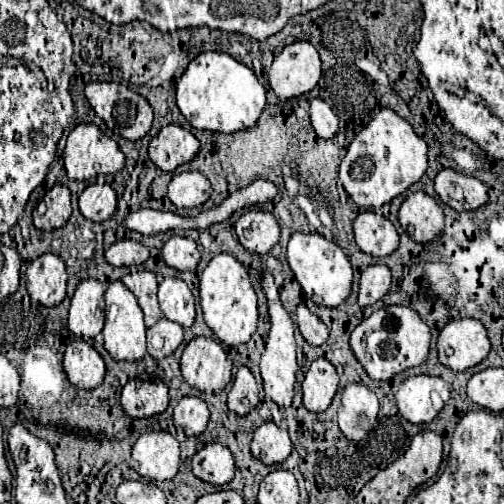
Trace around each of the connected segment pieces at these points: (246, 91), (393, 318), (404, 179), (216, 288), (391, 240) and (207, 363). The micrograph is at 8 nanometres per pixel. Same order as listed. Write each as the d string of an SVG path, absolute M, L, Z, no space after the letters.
M203 52L189 62L181 80L177 82L177 106L187 122L197 130L209 132L239 132L257 124L265 108L265 88L259 84L255 72L223 52Z
M385 306L381 310L375 310L351 332L349 344L371 380L389 382L395 374L419 366L427 358L429 340L431 332L415 310L407 306Z
M381 108L381 112L349 144L339 168L339 182L357 206L377 210L421 180L425 170L427 142L419 138L411 124L397 116L391 108Z
M217 254L203 270L203 276L199 280L199 304L207 326L221 342L229 346L239 346L249 342L249 338L257 330L259 310L257 310L255 288L249 280L245 266L237 262L231 254Z
M363 212L353 222L355 230L355 242L357 246L375 258L389 256L399 246L399 234L397 228L377 212Z
M197 336L181 354L181 374L189 386L201 392L219 392L231 382L231 362L221 344Z

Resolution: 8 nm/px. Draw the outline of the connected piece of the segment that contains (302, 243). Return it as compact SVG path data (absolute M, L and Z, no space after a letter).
M293 234L287 244L287 262L301 284L305 296L321 306L337 308L351 294L353 270L343 250L321 234Z

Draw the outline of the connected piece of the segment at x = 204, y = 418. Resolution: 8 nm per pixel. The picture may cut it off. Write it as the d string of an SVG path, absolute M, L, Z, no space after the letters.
M183 396L173 408L173 420L187 436L201 436L209 422L207 404L197 396Z

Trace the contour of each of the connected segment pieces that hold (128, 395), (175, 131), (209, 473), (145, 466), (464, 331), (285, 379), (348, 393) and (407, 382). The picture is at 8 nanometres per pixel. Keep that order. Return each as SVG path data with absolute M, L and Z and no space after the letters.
M129 380L121 392L121 406L131 418L161 414L169 404L167 386L161 380Z
M177 124L165 126L149 144L149 160L163 172L173 172L181 164L187 164L199 152L199 140Z
M205 444L201 450L195 452L193 460L193 474L209 484L225 486L233 480L235 474L235 460L223 444Z
M145 432L133 444L131 468L145 480L171 480L179 468L179 444L169 432Z
M459 318L449 322L437 338L439 362L455 372L473 368L489 354L489 338L485 326L475 318Z
M265 274L263 276L263 290L269 298L269 316L271 316L271 332L267 338L265 352L261 354L261 378L263 378L263 388L265 396L273 400L279 406L289 406L293 400L293 388L295 388L295 374L297 374L297 360L295 360L295 338L293 338L293 320L291 316L283 310L279 302L279 294L273 284L273 276Z
M349 384L343 390L339 406L339 428L349 440L363 440L375 426L379 400L373 390L363 384Z
M435 376L405 378L397 392L395 402L403 418L411 424L429 424L449 400L451 386Z

